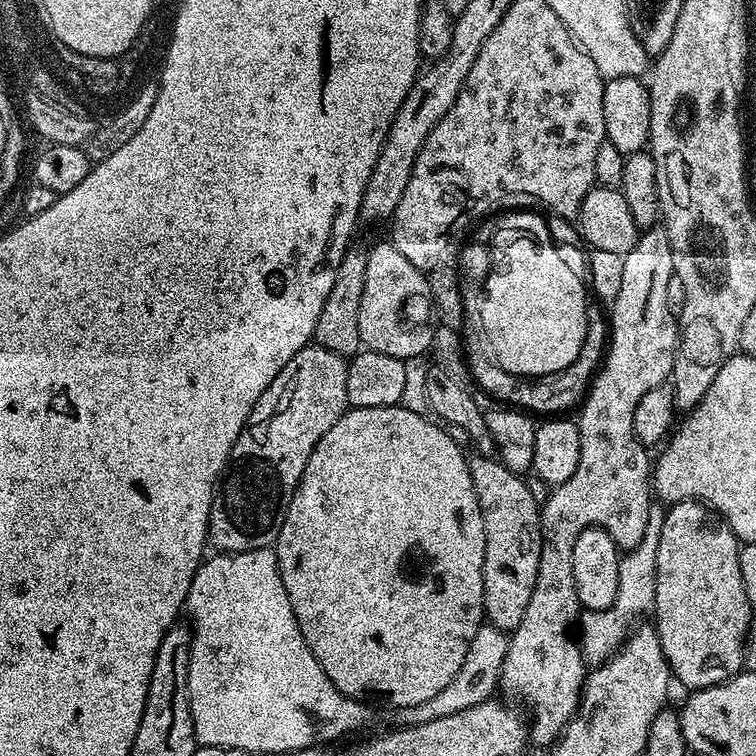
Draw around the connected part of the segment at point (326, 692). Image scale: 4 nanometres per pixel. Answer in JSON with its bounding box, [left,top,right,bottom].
[186,548,368,754]

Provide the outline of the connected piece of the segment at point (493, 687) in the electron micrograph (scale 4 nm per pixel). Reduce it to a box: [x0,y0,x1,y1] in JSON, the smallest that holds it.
[403,626,508,725]

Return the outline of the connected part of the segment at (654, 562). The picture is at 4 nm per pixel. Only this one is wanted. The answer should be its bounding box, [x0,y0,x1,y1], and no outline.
[579,506,665,666]

